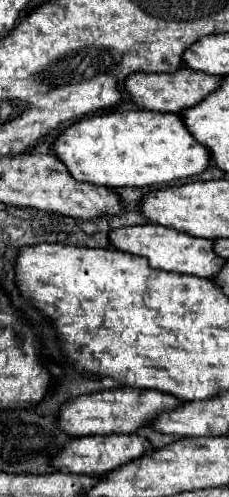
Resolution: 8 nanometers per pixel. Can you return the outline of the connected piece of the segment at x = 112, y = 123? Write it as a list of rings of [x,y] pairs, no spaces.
[[[150,109],[86,117],[68,127],[52,149],[74,179],[112,189],[168,185],[204,173],[212,161],[212,153],[204,149],[190,131],[186,131],[178,113],[160,113]]]

